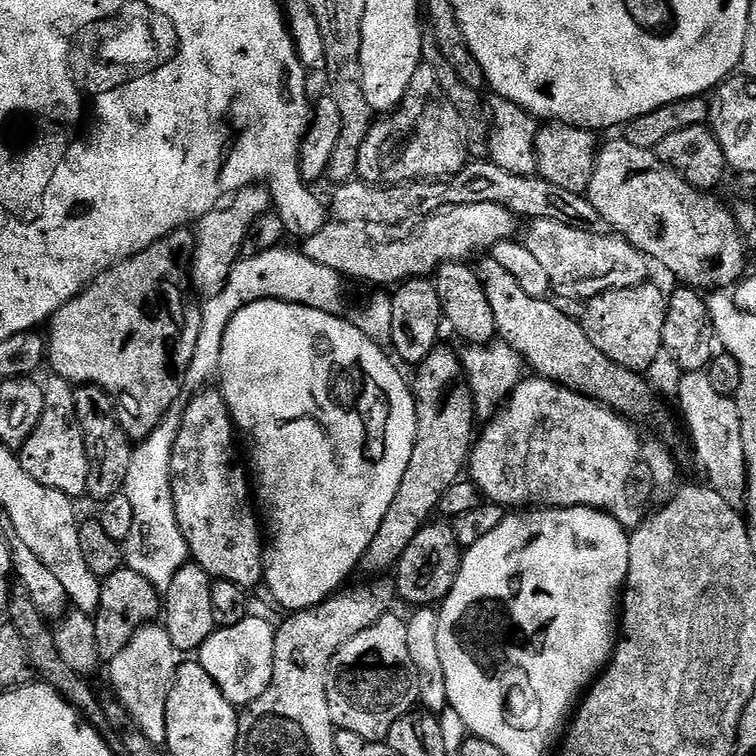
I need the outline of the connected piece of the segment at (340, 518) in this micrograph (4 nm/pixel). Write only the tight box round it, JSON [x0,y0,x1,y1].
[218,300,418,612]

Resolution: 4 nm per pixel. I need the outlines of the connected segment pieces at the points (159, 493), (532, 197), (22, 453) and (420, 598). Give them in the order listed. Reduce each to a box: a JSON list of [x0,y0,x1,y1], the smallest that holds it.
[[122,415,190,594],[330,158,609,234],[18,375,90,498],[394,522,462,606]]

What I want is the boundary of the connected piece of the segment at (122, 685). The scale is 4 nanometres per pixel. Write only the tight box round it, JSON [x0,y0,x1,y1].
[107,622,182,746]

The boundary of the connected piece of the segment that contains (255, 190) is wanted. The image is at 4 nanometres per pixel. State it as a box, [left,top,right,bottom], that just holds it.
[190,186,272,297]

